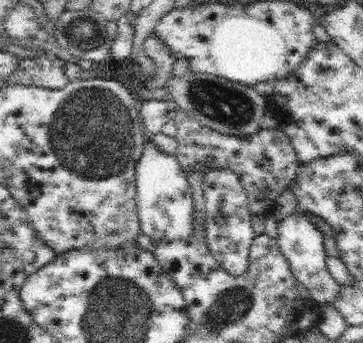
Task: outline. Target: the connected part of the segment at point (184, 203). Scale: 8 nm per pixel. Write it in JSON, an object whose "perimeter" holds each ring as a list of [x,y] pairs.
{"perimeter":[[[147,137],[135,169],[136,205],[141,233],[152,239],[176,241],[188,239],[192,232],[193,191],[175,154],[168,155],[156,148]]]}

